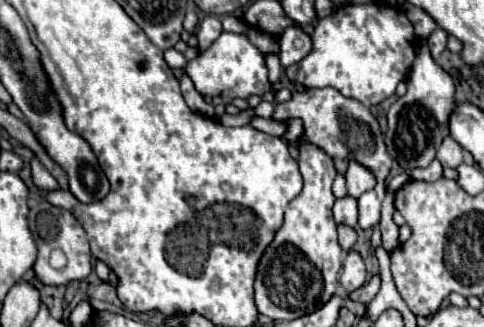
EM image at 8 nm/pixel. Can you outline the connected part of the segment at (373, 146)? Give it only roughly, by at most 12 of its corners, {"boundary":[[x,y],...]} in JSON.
{"boundary":[[334,88],[292,92],[272,120],[304,120],[304,140],[376,176],[358,226],[380,222],[392,158],[372,112]]}

